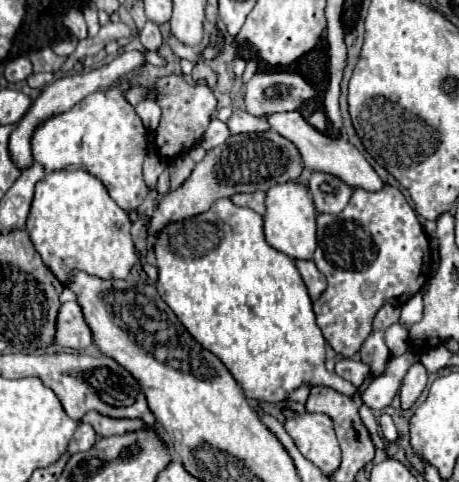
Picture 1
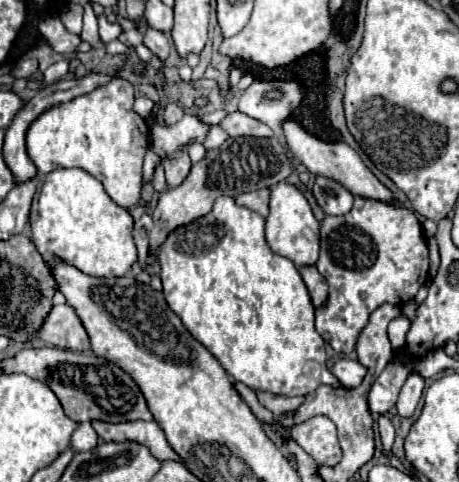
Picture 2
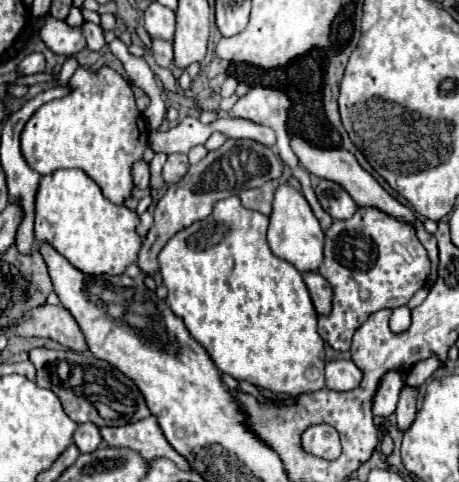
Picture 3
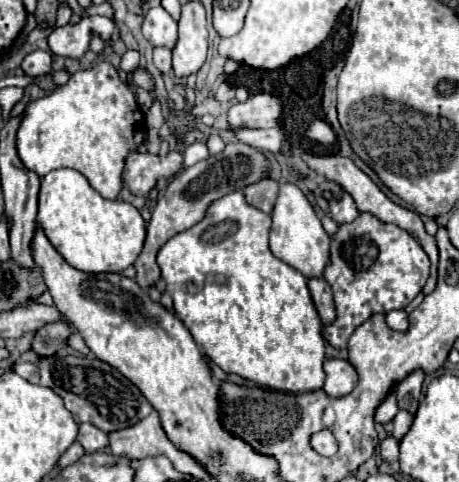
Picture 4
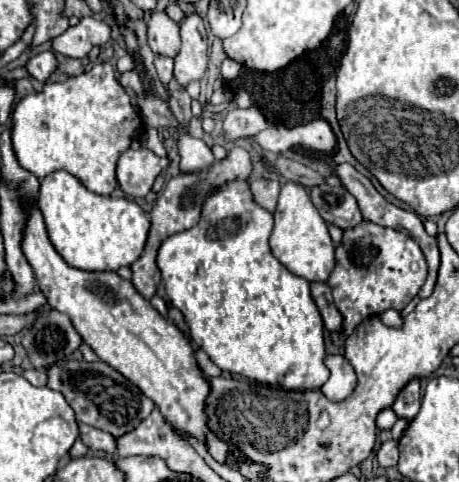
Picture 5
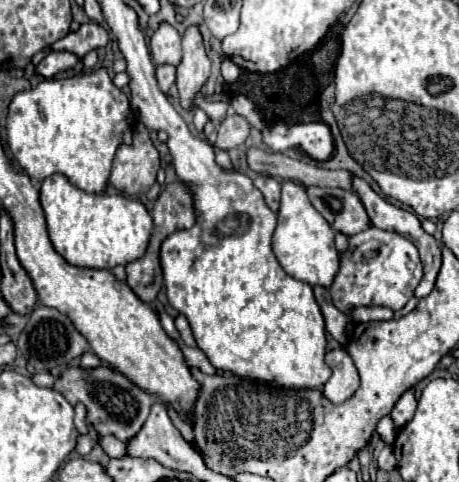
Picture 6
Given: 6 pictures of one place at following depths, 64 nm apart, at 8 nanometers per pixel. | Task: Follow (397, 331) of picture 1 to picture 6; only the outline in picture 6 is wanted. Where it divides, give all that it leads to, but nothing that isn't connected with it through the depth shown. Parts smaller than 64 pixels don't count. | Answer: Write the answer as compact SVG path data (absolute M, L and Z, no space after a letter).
M354 308L350 312L350 320L354 322L370 322L370 320L394 320L394 310L390 308Z

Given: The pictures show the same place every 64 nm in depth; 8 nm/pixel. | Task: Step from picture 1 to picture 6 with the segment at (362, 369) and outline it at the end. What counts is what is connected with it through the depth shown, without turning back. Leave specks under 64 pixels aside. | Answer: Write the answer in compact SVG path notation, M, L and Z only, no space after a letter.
M344 348L328 352L326 354L326 364L330 366L332 376L324 384L324 396L330 402L340 404L356 392L356 388L360 384L358 370L356 370L352 358L348 356L348 352Z

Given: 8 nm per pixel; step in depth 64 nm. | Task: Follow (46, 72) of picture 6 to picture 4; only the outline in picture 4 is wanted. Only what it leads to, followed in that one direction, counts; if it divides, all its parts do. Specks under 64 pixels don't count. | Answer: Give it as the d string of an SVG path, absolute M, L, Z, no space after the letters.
M36 50L32 54L28 54L22 62L22 70L28 74L28 76L44 76L50 72L50 64L52 64L52 54L50 52L44 52L44 50Z

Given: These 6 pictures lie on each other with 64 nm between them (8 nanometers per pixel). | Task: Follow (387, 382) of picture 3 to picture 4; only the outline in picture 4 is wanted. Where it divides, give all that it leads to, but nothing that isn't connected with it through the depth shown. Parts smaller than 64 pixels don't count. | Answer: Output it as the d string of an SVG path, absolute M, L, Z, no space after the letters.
M396 384L390 388L390 392L388 392L388 396L380 402L380 406L376 408L376 422L380 422L380 424L386 424L386 422L390 422L394 416L396 416L396 412L398 412L398 402L396 402Z

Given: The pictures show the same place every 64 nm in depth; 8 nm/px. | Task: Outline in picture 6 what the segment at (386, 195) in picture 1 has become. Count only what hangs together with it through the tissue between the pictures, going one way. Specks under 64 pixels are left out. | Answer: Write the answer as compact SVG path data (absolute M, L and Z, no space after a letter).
M370 226L356 236L348 236L348 250L340 254L340 268L330 286L330 294L336 308L344 314L350 314L350 310L358 306L386 306L400 310L414 296L422 276L424 268L418 248L406 236Z

